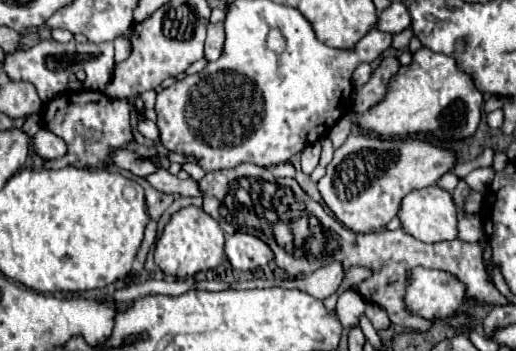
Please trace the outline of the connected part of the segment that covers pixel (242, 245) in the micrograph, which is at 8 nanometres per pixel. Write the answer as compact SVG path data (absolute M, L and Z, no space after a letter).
M235 232L225 242L225 256L229 258L229 262L235 270L247 272L247 270L255 270L259 266L269 264L271 248L263 240L251 236L251 234Z

